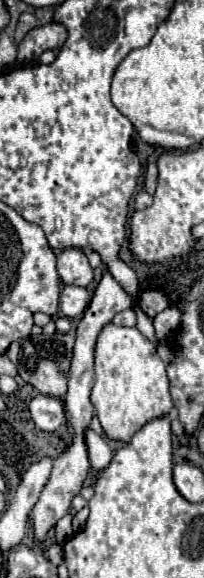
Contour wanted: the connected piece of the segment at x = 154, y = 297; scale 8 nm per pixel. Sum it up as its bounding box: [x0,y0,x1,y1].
[142,290,168,318]

